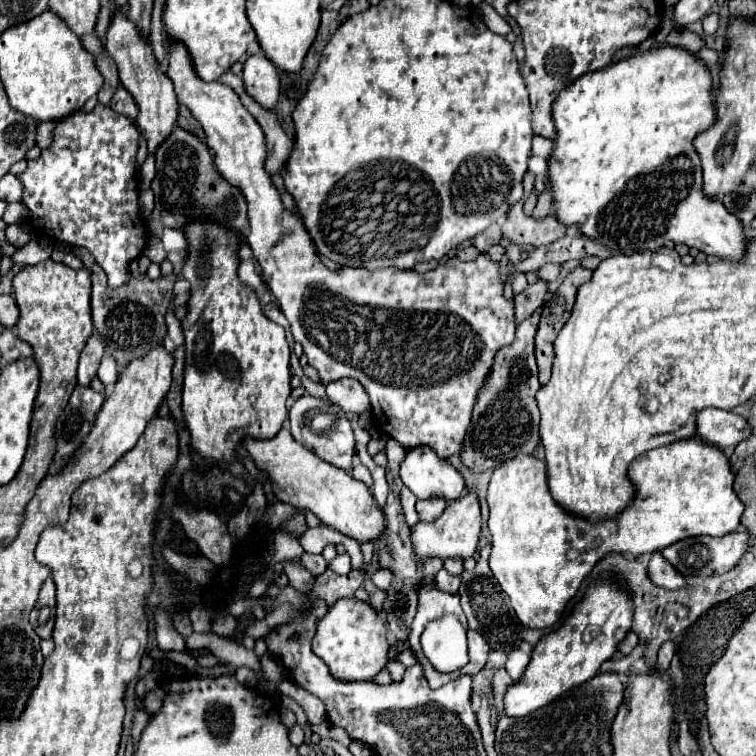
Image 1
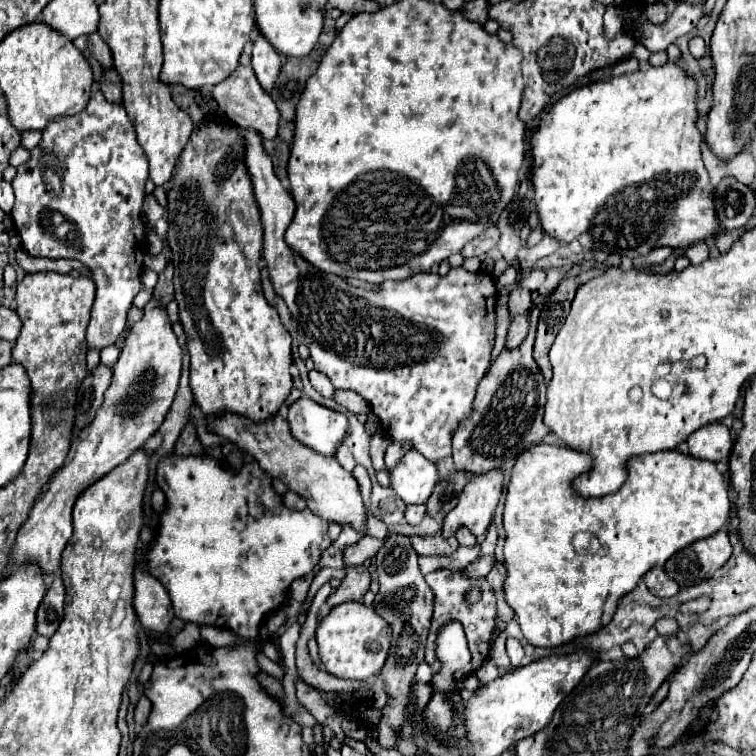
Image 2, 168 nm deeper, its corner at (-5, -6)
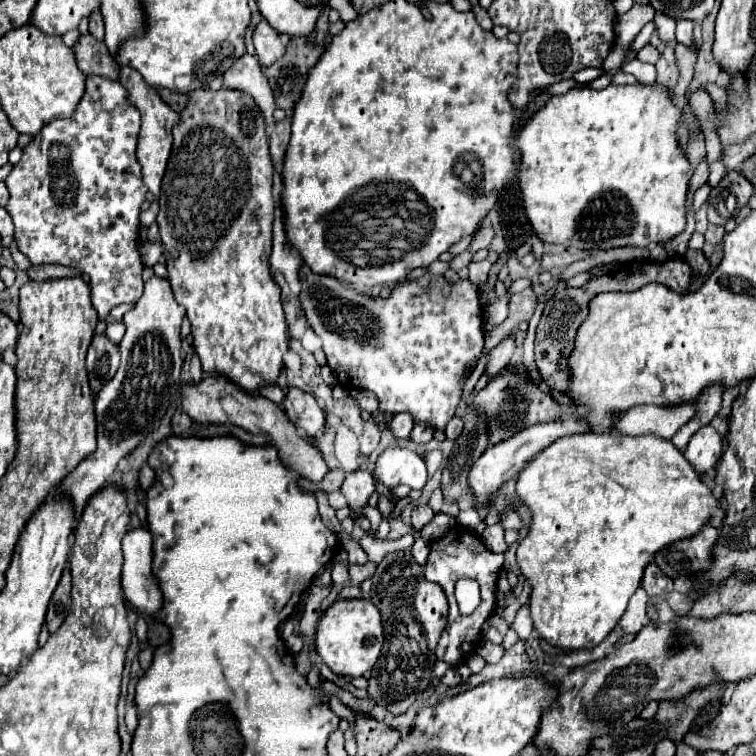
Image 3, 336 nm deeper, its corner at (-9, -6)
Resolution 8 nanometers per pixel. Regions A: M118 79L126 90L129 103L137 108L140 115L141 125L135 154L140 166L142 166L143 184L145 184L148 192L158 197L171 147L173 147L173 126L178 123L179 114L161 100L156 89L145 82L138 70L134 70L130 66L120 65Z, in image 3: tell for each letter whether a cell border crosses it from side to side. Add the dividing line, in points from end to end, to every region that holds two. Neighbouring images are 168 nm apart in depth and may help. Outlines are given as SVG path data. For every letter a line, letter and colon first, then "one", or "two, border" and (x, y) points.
A: one

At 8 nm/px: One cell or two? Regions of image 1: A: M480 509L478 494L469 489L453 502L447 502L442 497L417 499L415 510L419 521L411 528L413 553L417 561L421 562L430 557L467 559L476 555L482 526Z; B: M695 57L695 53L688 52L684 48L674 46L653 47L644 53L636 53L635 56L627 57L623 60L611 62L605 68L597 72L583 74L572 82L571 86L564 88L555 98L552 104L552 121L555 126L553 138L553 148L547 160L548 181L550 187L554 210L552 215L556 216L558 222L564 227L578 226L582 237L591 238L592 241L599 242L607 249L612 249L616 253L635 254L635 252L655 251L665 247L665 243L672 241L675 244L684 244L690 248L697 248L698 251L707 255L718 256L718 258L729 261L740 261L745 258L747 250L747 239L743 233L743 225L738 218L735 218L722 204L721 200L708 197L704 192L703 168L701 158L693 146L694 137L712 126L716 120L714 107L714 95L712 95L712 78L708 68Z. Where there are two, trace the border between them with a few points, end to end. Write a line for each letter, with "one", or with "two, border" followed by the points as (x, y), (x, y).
A: two, border (447, 502), (443, 510), (436, 517), (430, 521), (419, 521)
B: one

